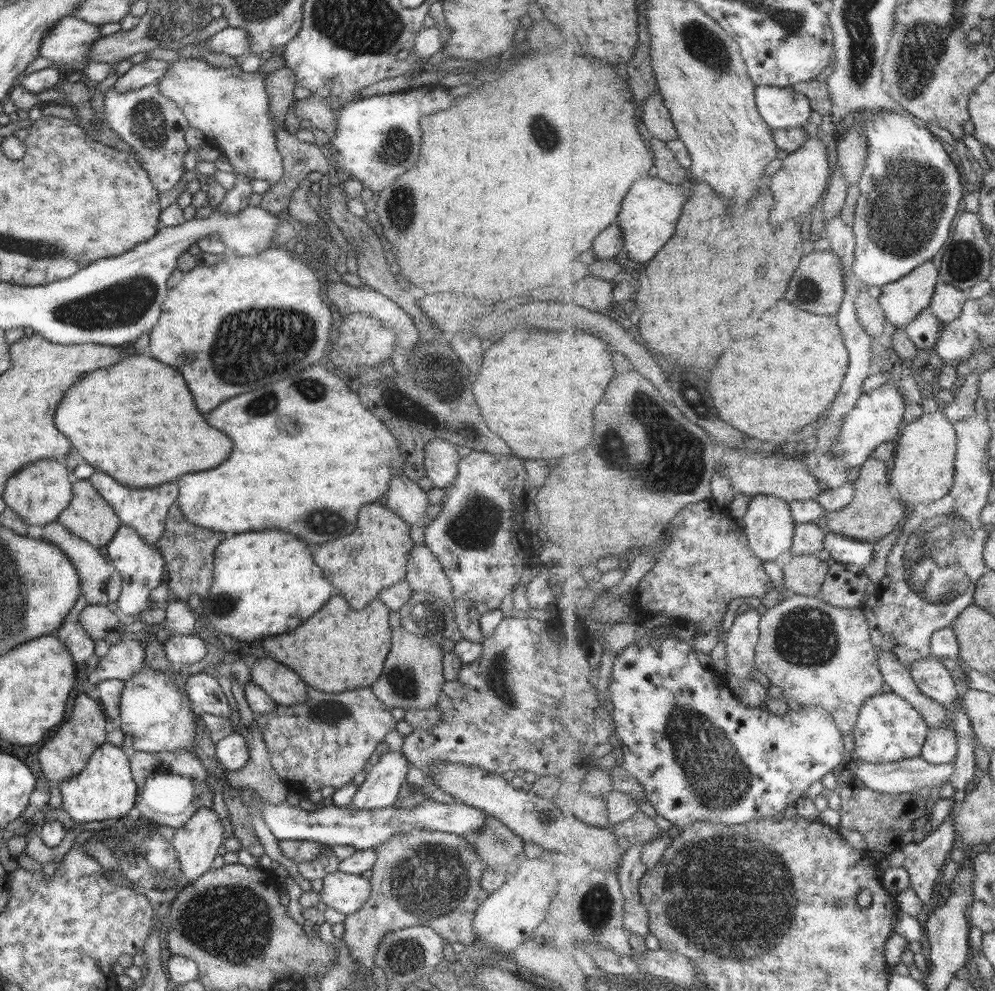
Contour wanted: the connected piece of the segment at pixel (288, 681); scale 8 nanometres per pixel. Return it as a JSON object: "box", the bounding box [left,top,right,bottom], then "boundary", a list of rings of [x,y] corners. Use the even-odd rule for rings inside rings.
{"box":[250,659,305,706],"boundary":[[[258,659],[250,668],[250,682],[258,686],[277,705],[295,706],[305,702],[305,684],[285,666]]]}

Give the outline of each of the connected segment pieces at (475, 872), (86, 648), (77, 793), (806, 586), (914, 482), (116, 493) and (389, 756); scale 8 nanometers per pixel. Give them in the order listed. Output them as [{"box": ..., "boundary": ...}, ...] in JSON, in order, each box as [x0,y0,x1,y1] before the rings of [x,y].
[{"box":[339,831,488,969],"boundary":[[[409,831],[399,833],[373,849],[376,861],[372,866],[370,891],[367,901],[353,914],[345,915],[344,931],[339,938],[346,946],[351,958],[357,964],[369,969],[374,966],[373,953],[379,939],[389,931],[408,926],[426,926],[432,928],[447,943],[460,942],[463,945],[475,943],[472,933],[472,921],[479,906],[488,895],[480,887],[480,876],[486,864],[478,859],[473,847],[467,844],[464,837],[449,835],[447,832]]]},{"box":[53,593,94,663],"boundary":[[[80,593],[71,610],[67,612],[61,626],[53,632],[53,635],[68,650],[75,663],[84,662],[87,656],[94,653],[94,641],[87,636],[87,633],[79,624],[79,613],[85,608],[85,605],[84,594]]]},{"box":[59,743,136,823],"boundary":[[[111,743],[100,744],[92,753],[85,768],[59,784],[61,809],[75,823],[111,821],[125,816],[134,806],[136,785],[133,783],[128,762],[129,753]]]},{"box":[782,555,830,597],"boundary":[[[790,555],[782,562],[784,585],[789,592],[819,597],[830,566],[816,555]]]},{"box":[890,412,958,504],"boundary":[[[944,412],[923,413],[904,428],[897,442],[890,472],[890,484],[896,495],[907,504],[929,504],[947,496],[955,482],[958,433]]]},{"box":[88,472,178,545],"boundary":[[[94,472],[88,481],[99,493],[99,496],[113,509],[121,524],[138,532],[144,543],[153,545],[162,536],[167,511],[170,506],[174,505],[178,495],[178,488],[175,484],[165,482],[165,484],[153,486],[153,488],[129,488],[117,484],[115,480],[111,480],[109,476],[105,476],[101,472]]]},{"box":[349,751,407,810],"boundary":[[[387,751],[379,756],[379,761],[366,768],[366,777],[357,788],[349,810],[374,810],[393,807],[399,789],[406,780],[407,761],[401,751]]]}]

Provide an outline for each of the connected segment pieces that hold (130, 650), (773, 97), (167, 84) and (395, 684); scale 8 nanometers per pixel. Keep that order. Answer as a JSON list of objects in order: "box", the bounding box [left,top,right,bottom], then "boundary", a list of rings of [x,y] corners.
[{"box":[88,632,146,685],"boundary":[[[125,632],[119,644],[109,645],[106,655],[98,660],[95,668],[88,674],[89,684],[96,685],[109,679],[129,680],[143,670],[146,665],[139,640],[139,632]]]},{"box":[756,86,814,129],"boundary":[[[758,86],[756,103],[763,120],[773,129],[807,127],[814,110],[810,97],[789,87]]]},{"box":[157,57,283,185],"boundary":[[[177,57],[168,64],[164,75],[157,80],[159,94],[168,98],[177,105],[184,114],[188,126],[201,130],[204,138],[211,140],[217,146],[218,152],[224,154],[231,165],[234,174],[244,174],[250,180],[265,180],[269,185],[275,185],[283,176],[282,163],[279,151],[273,138],[274,124],[270,121],[268,113],[269,97],[265,93],[265,75],[267,72],[247,73],[241,71],[239,64],[215,68],[207,64],[202,58]]]},{"box":[371,625,444,710],"boundary":[[[401,625],[390,629],[390,647],[383,662],[383,670],[379,680],[371,686],[375,698],[387,709],[416,708],[427,710],[436,704],[440,684],[444,681],[442,675],[443,655],[439,644],[432,643],[424,636],[407,632]]]}]

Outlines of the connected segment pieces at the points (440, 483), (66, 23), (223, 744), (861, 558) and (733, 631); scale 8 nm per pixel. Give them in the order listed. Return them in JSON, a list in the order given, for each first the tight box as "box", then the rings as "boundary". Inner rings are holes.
[{"box":[423,438,459,488],"boundary":[[[432,438],[423,451],[423,466],[426,477],[432,482],[433,487],[445,488],[449,481],[455,478],[459,455],[455,446],[440,438]]]},{"box":[39,16,100,70],"boundary":[[[62,16],[40,38],[39,58],[65,64],[72,70],[82,70],[88,62],[86,54],[95,38],[100,37],[95,24],[83,22],[74,16]]]},{"box":[214,732,249,773],"boundary":[[[231,732],[214,743],[215,757],[225,772],[236,773],[248,762],[249,753],[245,739]]]},{"box":[824,529,875,569],"boundary":[[[829,529],[825,535],[824,546],[834,562],[855,564],[866,569],[875,560],[873,543],[833,533]]]},{"box":[726,607,761,679],"boundary":[[[746,607],[736,617],[730,619],[726,628],[728,673],[740,679],[753,679],[751,672],[755,668],[755,646],[759,642],[759,620],[761,614],[757,609]]]}]

